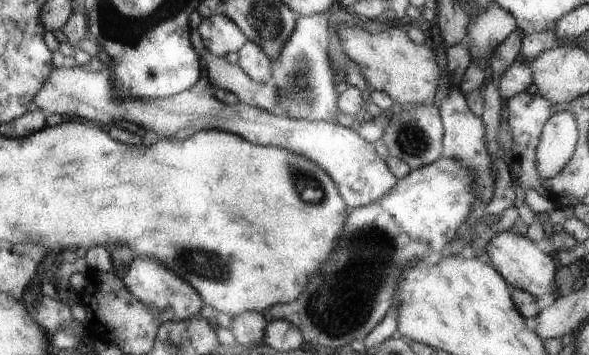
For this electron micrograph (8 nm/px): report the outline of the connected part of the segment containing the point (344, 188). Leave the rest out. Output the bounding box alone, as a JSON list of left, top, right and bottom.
[33,65,397,208]

